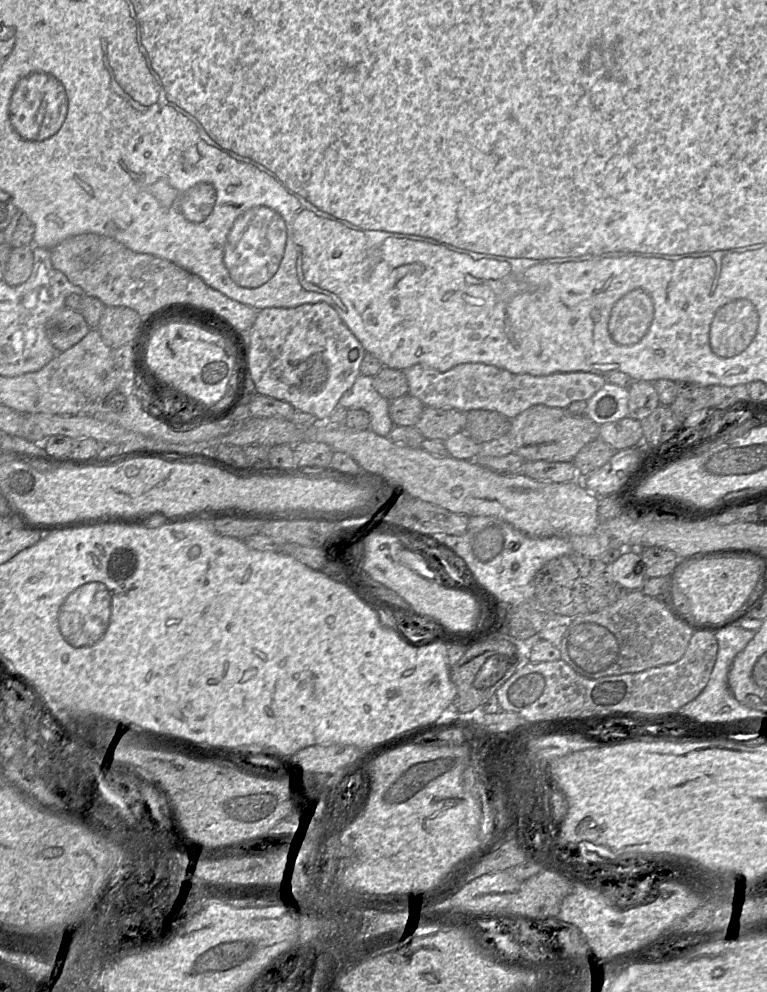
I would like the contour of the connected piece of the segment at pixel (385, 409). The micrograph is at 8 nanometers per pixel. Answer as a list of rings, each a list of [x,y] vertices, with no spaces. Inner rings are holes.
[[[360,374],[338,403],[346,409],[366,411],[370,417],[369,429],[379,436],[387,437],[394,426],[389,415],[389,401],[375,390],[373,377]]]

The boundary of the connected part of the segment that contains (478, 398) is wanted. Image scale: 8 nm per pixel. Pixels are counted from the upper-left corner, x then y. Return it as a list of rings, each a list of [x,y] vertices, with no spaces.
[[[484,363],[459,364],[444,372],[418,364],[401,371],[408,381],[408,394],[419,399],[425,407],[456,409],[462,412],[492,410],[509,419],[537,404],[567,408],[574,401],[587,401],[607,382],[605,376],[592,372],[557,372],[534,376],[515,374]]]

